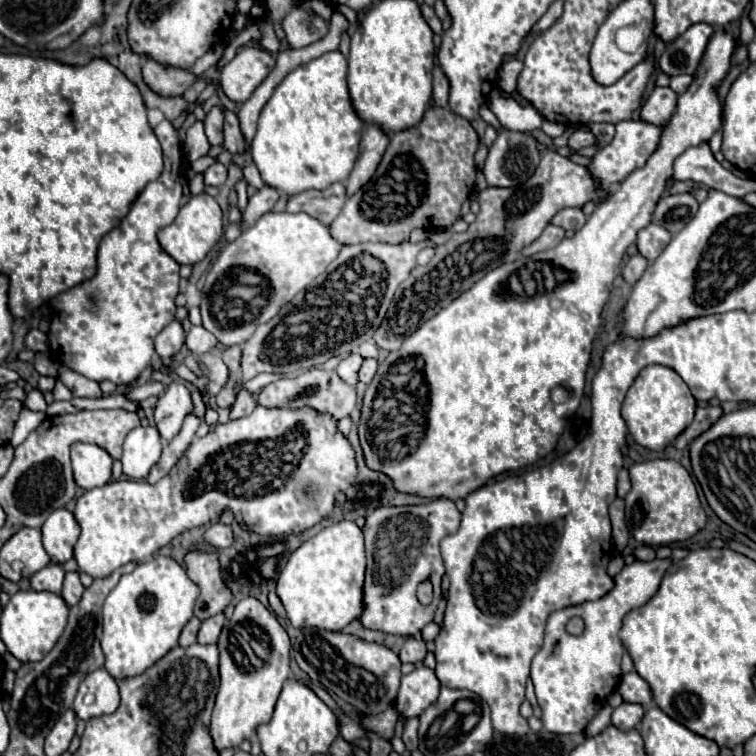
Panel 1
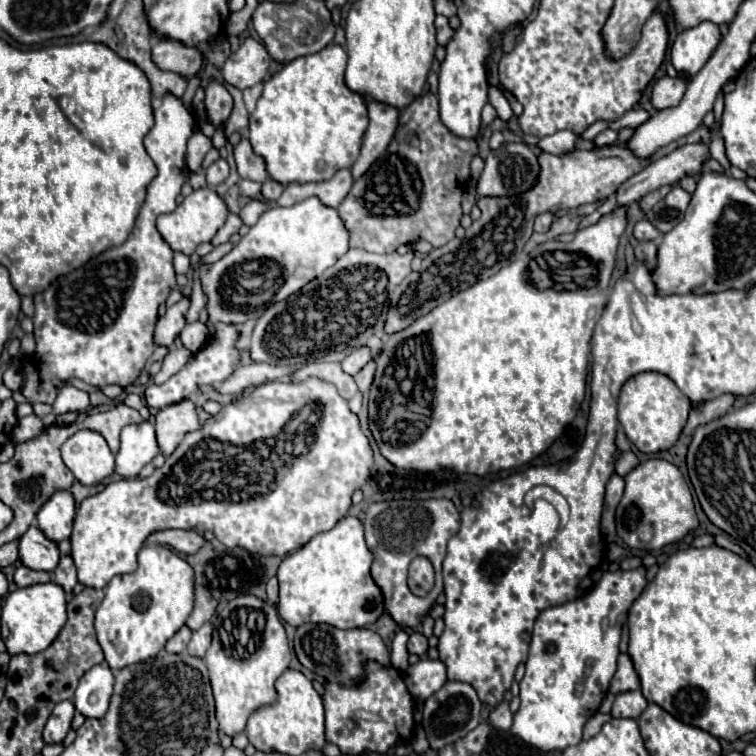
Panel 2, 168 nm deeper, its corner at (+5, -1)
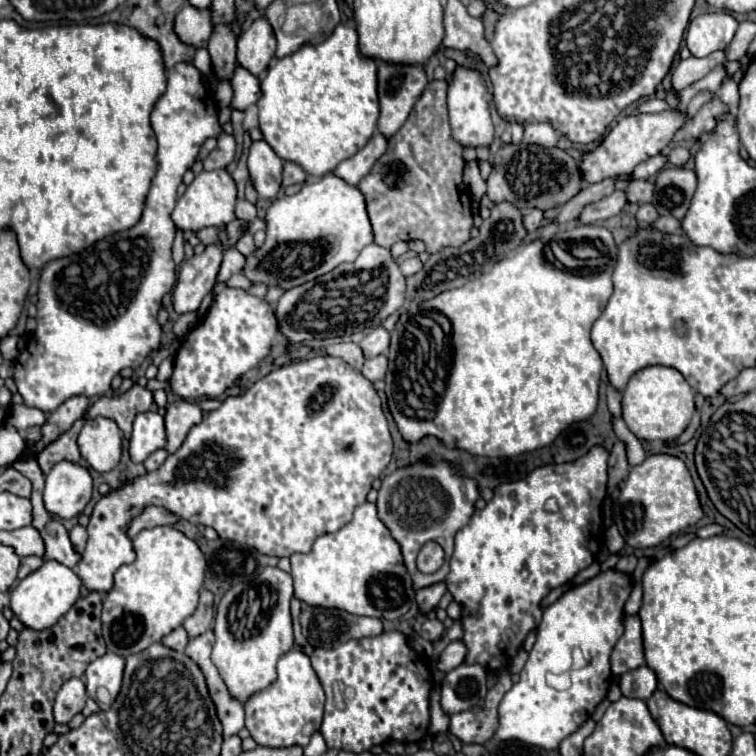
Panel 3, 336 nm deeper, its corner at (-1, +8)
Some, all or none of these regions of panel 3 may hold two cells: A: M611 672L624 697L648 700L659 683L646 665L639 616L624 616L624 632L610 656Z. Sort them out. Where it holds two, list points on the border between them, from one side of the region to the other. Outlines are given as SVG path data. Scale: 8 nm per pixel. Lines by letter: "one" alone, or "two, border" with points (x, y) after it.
A: two, border (645, 665), (642, 664), (630, 669), (616, 678)

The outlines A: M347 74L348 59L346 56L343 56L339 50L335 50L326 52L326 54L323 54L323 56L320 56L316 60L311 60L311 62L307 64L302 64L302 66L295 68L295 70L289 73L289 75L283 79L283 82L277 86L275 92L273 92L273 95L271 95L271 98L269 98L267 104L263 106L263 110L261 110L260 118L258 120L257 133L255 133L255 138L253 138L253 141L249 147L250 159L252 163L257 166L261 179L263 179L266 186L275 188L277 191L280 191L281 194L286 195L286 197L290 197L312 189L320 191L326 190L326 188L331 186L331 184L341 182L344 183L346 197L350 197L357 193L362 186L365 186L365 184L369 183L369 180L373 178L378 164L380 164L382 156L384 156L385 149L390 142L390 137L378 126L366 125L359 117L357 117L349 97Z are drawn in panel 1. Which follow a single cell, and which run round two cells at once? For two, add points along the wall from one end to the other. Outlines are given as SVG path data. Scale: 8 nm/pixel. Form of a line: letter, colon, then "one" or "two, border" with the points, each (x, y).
A: two, border (365, 124), (360, 135), (357, 157), (344, 182)

